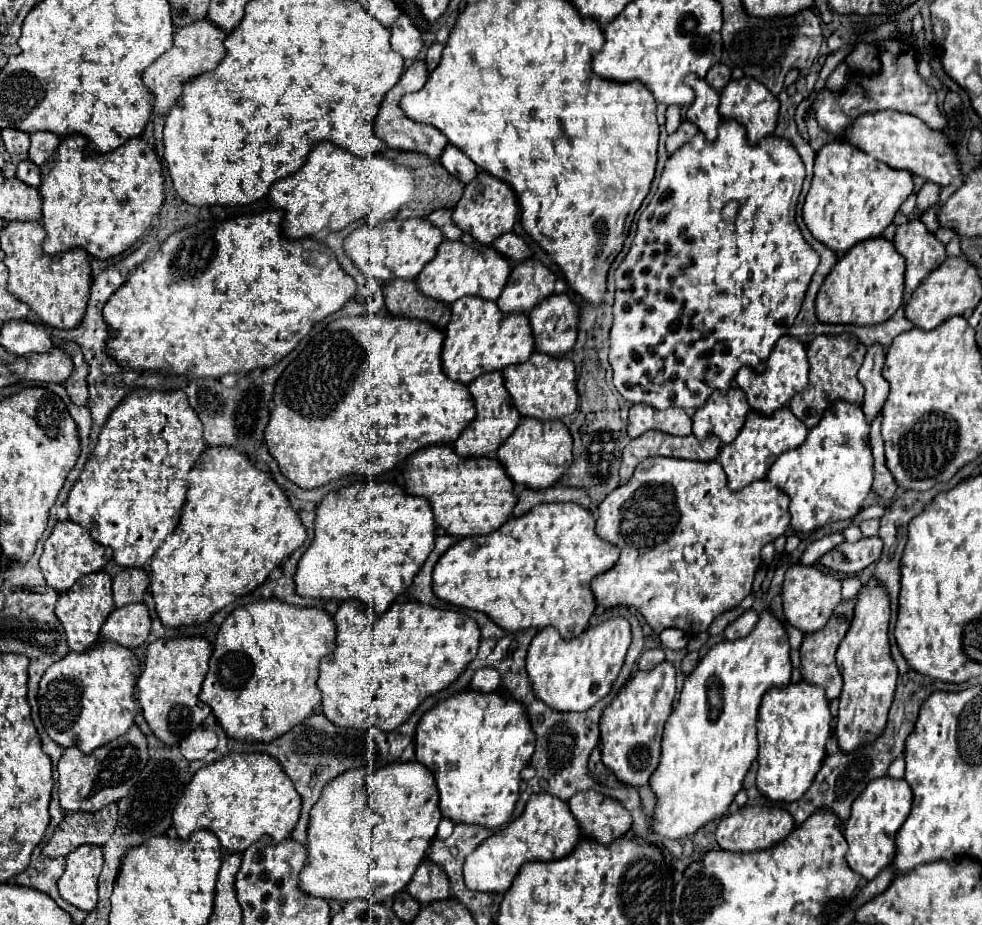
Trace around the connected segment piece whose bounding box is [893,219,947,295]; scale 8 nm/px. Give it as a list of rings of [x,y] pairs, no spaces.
[[[921,219],[909,221],[897,227],[895,233],[895,249],[903,253],[907,261],[905,271],[905,291],[907,295],[915,291],[915,287],[945,261],[945,245],[935,239],[931,231],[927,231]]]

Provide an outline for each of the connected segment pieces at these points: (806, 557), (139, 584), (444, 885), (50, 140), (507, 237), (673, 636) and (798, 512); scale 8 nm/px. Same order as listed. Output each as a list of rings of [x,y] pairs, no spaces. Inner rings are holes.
[[[831,533],[831,535],[825,535],[823,539],[817,539],[813,541],[805,551],[803,555],[799,557],[799,563],[801,565],[815,565],[819,561],[819,557],[823,557],[823,553],[831,551],[835,545],[839,545],[843,541],[843,535],[841,533]]]
[[[123,569],[113,577],[113,599],[117,607],[143,601],[149,587],[149,573],[145,569]]]
[[[423,859],[419,869],[415,871],[415,877],[407,885],[407,891],[421,903],[441,901],[449,897],[449,881],[443,869],[435,865],[435,861]]]
[[[37,131],[31,135],[31,149],[29,149],[29,159],[35,165],[41,165],[51,157],[51,153],[59,145],[59,135],[47,133],[47,131]]]
[[[503,233],[503,237],[499,237],[499,241],[495,241],[493,245],[501,255],[505,255],[509,261],[513,263],[519,263],[519,261],[525,261],[531,257],[531,249],[529,245],[525,243],[523,237],[519,237],[517,233]]]
[[[665,629],[661,631],[659,639],[661,639],[661,645],[667,649],[685,649],[689,641],[689,637],[681,629]]]
[[[831,401],[815,429],[797,449],[777,457],[767,479],[785,491],[791,499],[791,527],[799,533],[811,533],[829,523],[843,521],[859,513],[873,489],[873,453],[869,443],[871,425],[861,405]]]

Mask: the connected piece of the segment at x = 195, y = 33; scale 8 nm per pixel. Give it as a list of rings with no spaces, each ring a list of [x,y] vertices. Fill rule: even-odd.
[[[207,17],[193,21],[191,25],[179,27],[175,31],[173,47],[167,53],[163,53],[163,57],[159,57],[143,75],[147,89],[151,89],[151,93],[155,95],[153,113],[167,113],[181,97],[183,81],[189,81],[219,65],[219,61],[225,57],[225,47],[223,47],[225,37],[227,37],[227,33],[223,29],[215,27],[215,23],[209,21]]]

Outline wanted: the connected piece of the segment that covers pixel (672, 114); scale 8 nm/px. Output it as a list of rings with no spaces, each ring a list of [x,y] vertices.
[[[675,105],[667,107],[667,113],[665,113],[665,117],[667,117],[667,123],[665,123],[665,127],[667,127],[667,133],[673,133],[673,131],[677,131],[677,127],[679,127],[679,123],[681,123],[681,107],[675,107]]]

